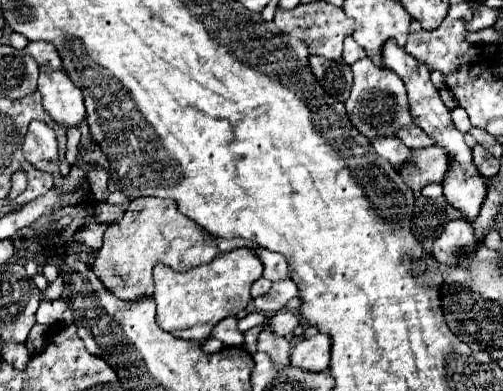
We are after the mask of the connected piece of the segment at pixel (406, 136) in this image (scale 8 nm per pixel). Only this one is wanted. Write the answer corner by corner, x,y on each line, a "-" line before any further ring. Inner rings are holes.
414,123
408,125
408,129
400,129
400,133
396,133
396,137
408,147
408,149
422,149
422,147
430,147
434,145
432,139

